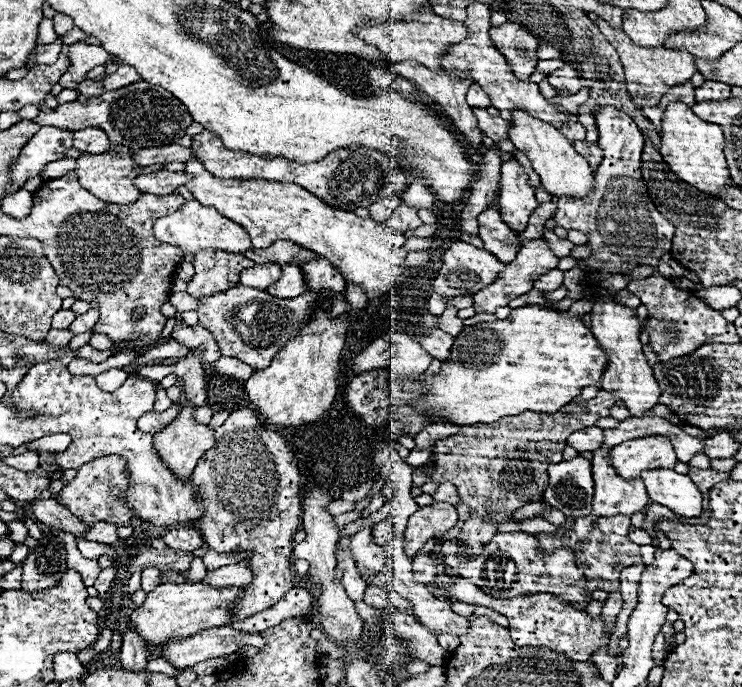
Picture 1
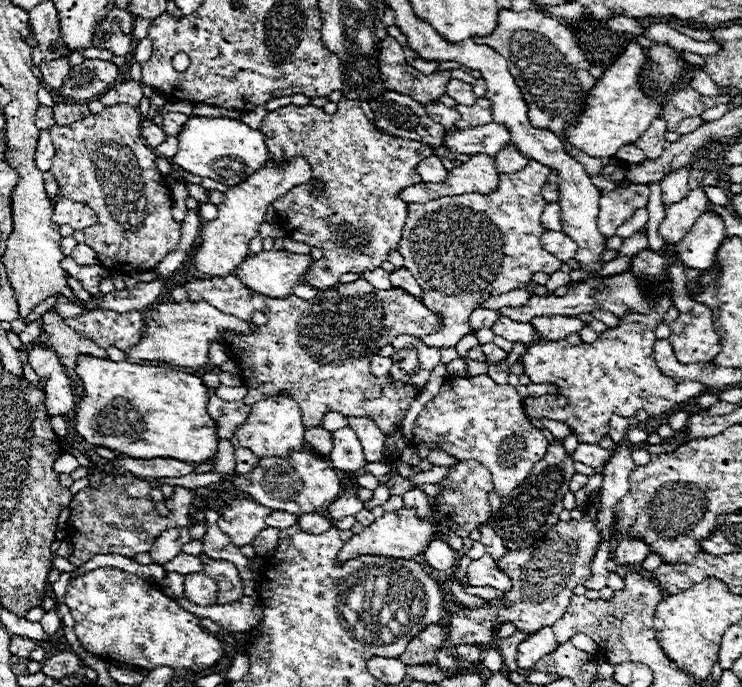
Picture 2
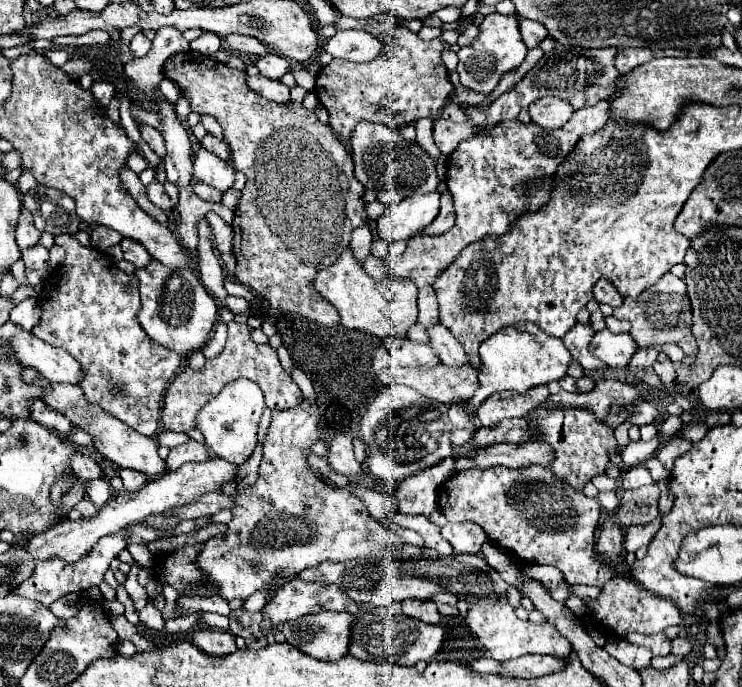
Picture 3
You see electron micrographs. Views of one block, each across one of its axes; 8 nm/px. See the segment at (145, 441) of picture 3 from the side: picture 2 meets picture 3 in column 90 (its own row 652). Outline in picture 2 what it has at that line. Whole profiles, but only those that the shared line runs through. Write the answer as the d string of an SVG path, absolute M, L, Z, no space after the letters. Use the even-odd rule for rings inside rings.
M430 624L424 628L404 650L400 660L406 666L420 666L420 664L436 664L436 650L444 648L446 644L446 630L438 624Z

